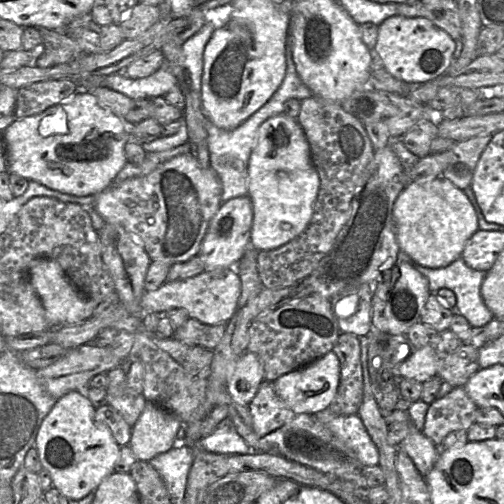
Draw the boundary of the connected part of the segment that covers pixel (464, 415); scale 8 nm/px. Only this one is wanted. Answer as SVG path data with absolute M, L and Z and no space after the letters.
M464 386L454 387L447 395L429 404L422 433L439 447L450 432L469 430L475 423L477 408L478 406L468 396Z

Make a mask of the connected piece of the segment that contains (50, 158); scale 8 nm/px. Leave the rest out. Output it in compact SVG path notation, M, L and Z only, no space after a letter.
M76 91L69 99L40 114L15 118L3 132L7 171L65 194L96 196L114 182L120 170L128 162L125 145L128 142L129 129L123 118L103 107L96 96L88 91Z

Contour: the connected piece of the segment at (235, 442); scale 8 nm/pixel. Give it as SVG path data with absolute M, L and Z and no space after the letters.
M232 420L220 421L214 431L199 439L197 449L221 454L251 454L254 450L239 435Z

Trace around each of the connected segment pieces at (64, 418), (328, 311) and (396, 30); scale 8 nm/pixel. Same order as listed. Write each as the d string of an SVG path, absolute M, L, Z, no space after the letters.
M70 391L56 400L52 410L41 423L34 447L39 454L43 469L51 477L53 487L69 500L80 500L93 493L100 483L114 472L121 450L111 430L96 418L95 407L86 397L85 391Z
M312 293L259 314L248 330L247 351L256 354L261 361L264 380L274 382L330 352L340 333L332 301Z
M396 15L379 26L374 50L390 75L405 84L425 84L446 71L451 65L455 48L455 40L428 18Z

